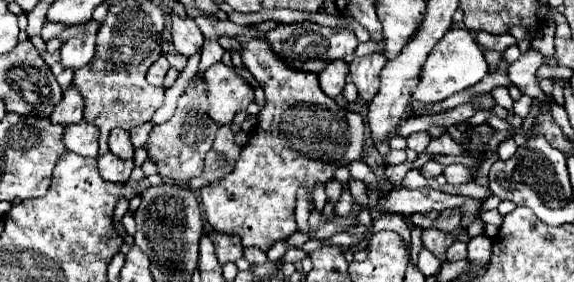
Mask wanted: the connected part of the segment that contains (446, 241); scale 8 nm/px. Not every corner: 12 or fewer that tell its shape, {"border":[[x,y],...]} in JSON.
{"border":[[458,227],[452,235],[436,229],[424,229],[422,241],[446,261],[446,249],[456,241]]}

